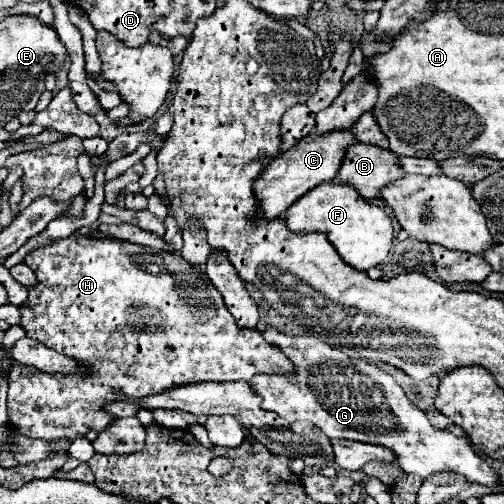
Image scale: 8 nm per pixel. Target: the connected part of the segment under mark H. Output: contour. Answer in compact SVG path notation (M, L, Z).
M72 234L64 240L54 240L48 246L42 246L42 248L28 252L24 258L24 264L28 264L34 270L38 284L28 288L28 298L20 306L20 326L24 328L28 338L38 340L44 346L48 346L64 356L74 358L82 366L78 372L70 374L40 372L36 368L30 368L24 364L12 366L12 372L8 378L8 426L18 430L26 438L38 438L44 442L56 442L56 440L74 442L78 436L86 436L88 430L96 430L96 432L106 430L116 418L110 412L106 412L104 408L108 404L116 402L116 392L120 392L122 398L144 398L144 396L160 394L160 392L172 390L176 386L186 386L186 384L250 380L254 374L260 374L260 372L268 374L268 372L276 372L276 370L280 370L280 374L292 374L292 364L284 358L284 354L280 354L280 350L276 350L274 346L268 346L262 340L262 334L258 330L244 330L244 328L236 326L236 320L232 318L232 314L228 314L228 308L224 306L220 292L212 286L204 268L186 262L180 254L170 254L164 250L154 250L148 246L140 246L140 244L132 244L132 242L116 240L116 238L106 238L106 236Z

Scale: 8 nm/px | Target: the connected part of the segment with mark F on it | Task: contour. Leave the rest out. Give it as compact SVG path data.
M324 182L316 186L314 190L306 192L302 198L298 198L286 212L284 222L288 230L294 230L296 234L308 234L308 232L322 232L330 240L330 244L336 248L340 258L360 270L366 272L372 266L378 266L392 248L392 222L386 216L384 208L374 206L360 198L360 194L346 186L346 184L332 184Z

